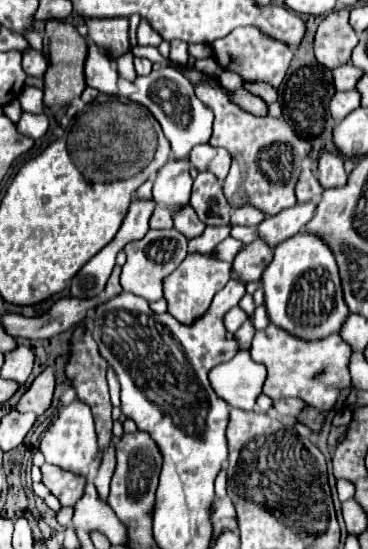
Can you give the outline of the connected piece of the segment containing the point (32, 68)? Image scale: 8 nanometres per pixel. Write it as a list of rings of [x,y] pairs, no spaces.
[[[28,50],[22,54],[22,66],[24,66],[24,72],[32,78],[44,78],[46,74],[46,68],[48,68],[48,60],[36,52],[36,50]]]

